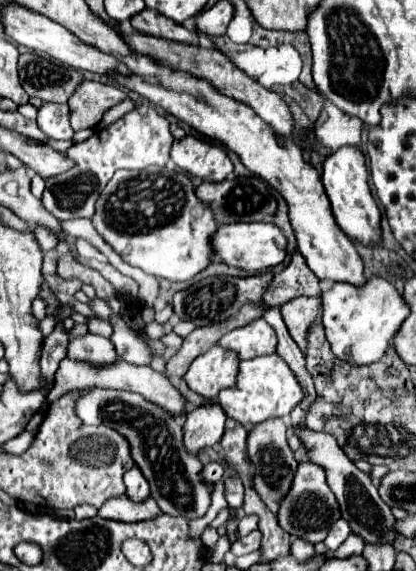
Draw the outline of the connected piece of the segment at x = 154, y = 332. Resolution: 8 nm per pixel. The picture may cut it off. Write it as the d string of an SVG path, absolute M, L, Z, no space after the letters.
M153 321L146 327L146 332L148 336L152 339L160 339L160 337L172 331L173 326L169 322L159 324L156 321Z

